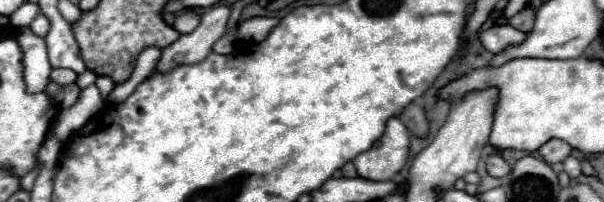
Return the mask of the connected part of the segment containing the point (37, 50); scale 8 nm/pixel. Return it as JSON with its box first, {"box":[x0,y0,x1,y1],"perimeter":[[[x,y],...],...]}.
{"box":[16,28,50,88],"perimeter":[[[30,28],[16,30],[16,38],[24,50],[24,80],[28,88],[44,88],[44,82],[48,82],[50,74],[50,62],[46,54],[46,42],[44,38],[36,36]]]}

